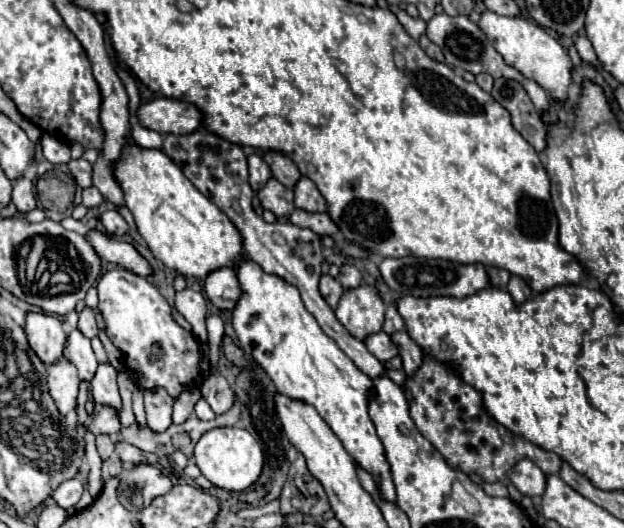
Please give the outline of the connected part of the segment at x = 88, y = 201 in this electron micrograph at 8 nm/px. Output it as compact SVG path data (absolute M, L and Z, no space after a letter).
M95 186L83 190L83 206L85 208L95 208L95 206L101 206L103 202L105 202L105 198L101 196L101 192Z

